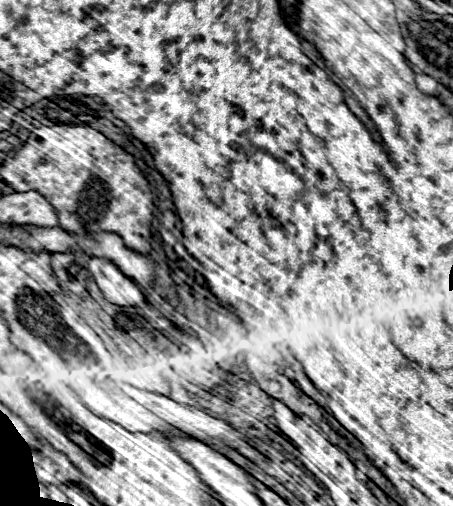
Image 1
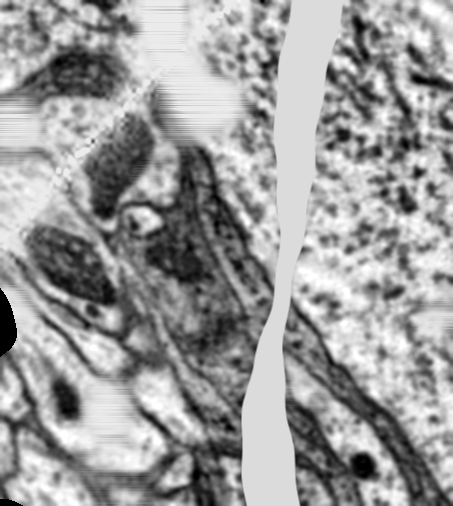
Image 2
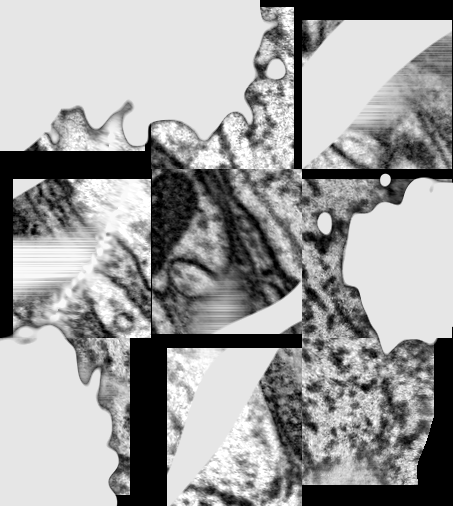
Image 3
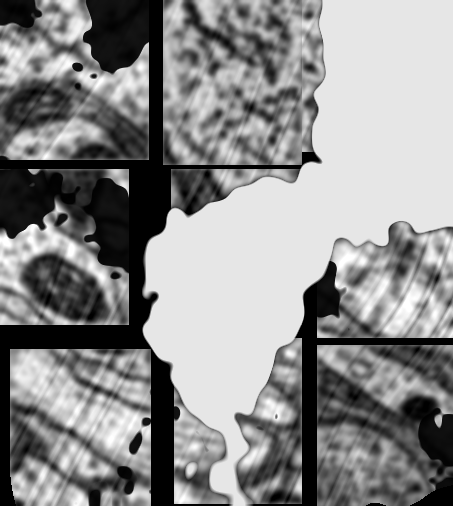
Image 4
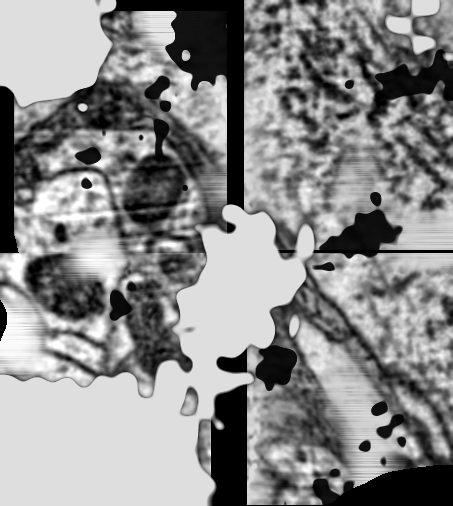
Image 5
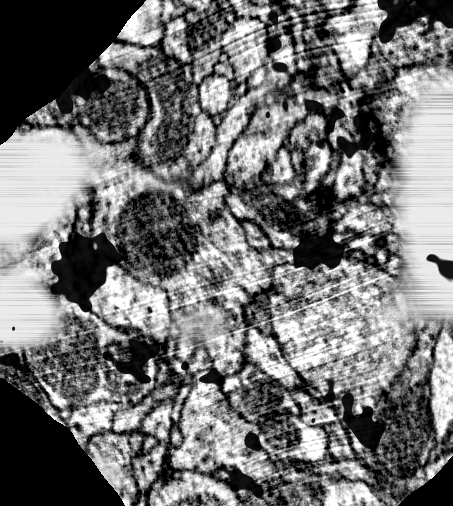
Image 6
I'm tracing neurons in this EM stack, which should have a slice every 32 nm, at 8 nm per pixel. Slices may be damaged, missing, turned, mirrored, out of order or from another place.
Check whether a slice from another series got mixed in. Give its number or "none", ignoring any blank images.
6

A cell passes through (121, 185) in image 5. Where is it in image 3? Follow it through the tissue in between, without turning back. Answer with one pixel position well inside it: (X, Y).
(170, 216)

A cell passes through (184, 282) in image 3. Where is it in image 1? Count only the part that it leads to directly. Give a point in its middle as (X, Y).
(116, 288)

